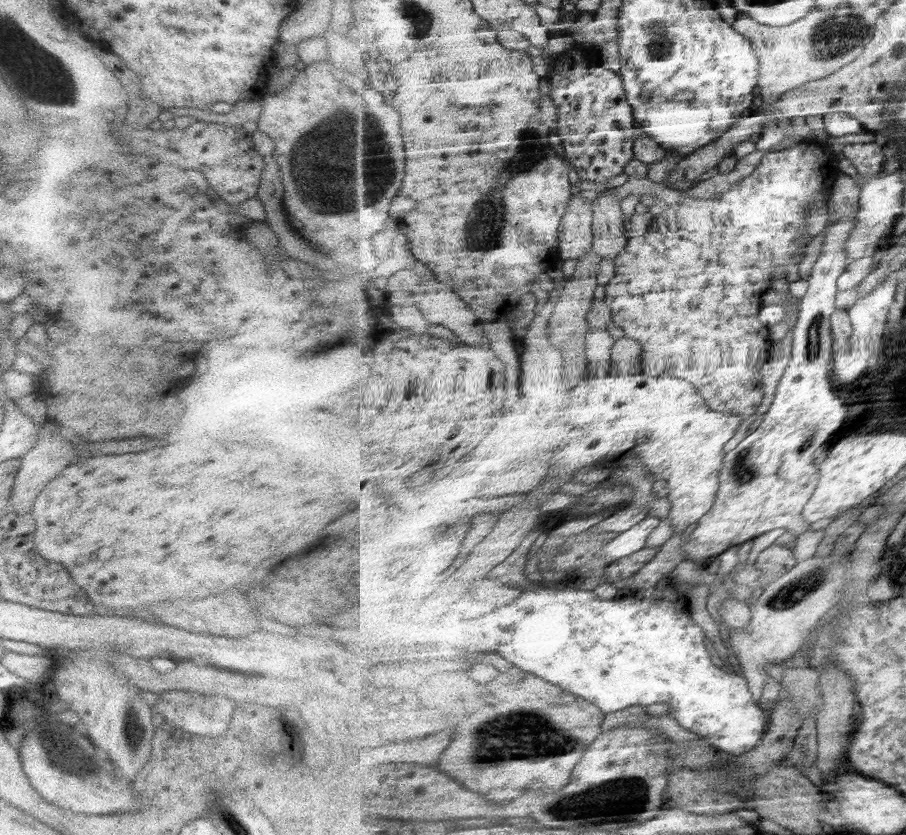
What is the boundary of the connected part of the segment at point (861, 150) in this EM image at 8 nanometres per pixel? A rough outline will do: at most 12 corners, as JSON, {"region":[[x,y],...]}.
{"region":[[877,142],[846,144],[842,158],[859,176],[883,172],[888,153]]}

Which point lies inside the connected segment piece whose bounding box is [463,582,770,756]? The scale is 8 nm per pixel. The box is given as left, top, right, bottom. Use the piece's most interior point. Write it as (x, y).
(641, 649)

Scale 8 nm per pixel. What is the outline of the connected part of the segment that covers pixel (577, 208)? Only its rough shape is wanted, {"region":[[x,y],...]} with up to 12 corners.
{"region":[[572,199],[560,230],[560,261],[579,260],[594,242],[593,206]]}

